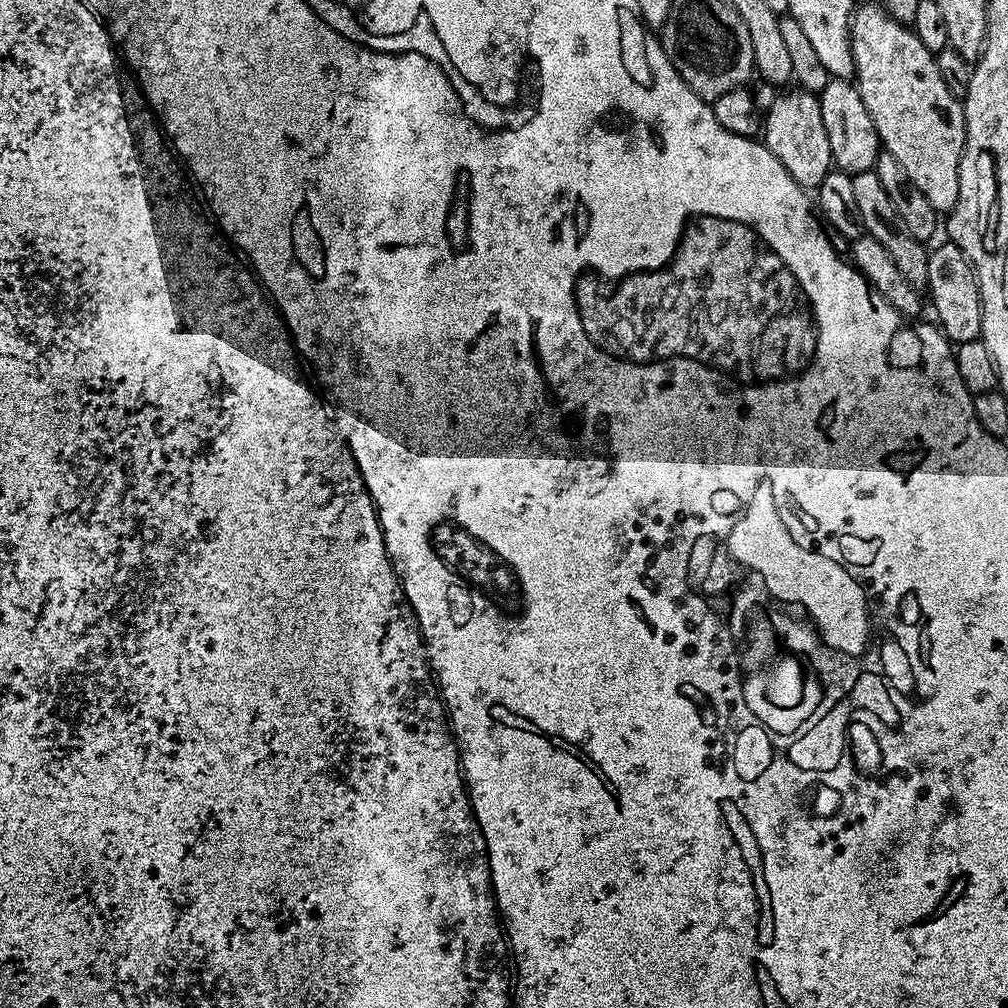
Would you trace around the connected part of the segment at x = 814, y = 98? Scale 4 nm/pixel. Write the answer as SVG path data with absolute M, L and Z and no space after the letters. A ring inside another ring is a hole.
M795 90L781 91L767 105L762 120L762 143L782 162L782 166L805 190L819 189L820 183L833 171L830 138L826 138L826 125L822 122L820 98L817 93Z

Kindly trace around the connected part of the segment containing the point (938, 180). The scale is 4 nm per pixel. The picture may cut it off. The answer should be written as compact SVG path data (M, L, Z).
M872 2L872 4L862 5L861 8L859 5L852 17L852 57L856 67L854 83L856 89L862 94L862 102L866 102L866 110L870 110L870 118L874 122L876 133L880 136L883 151L896 161L898 167L908 175L910 182L914 186L918 186L918 190L922 190L922 194L926 194L926 202L930 202L930 206L934 206L937 213L951 212L958 202L958 190L960 189L960 157L964 155L964 105L946 86L936 65L934 53L926 50L926 46L922 46L922 42L909 25L900 24L879 2Z

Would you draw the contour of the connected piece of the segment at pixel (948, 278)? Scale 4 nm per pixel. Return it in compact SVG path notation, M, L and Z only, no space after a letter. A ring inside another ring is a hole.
M943 242L928 253L928 283L926 292L932 295L932 304L936 307L935 319L945 336L953 345L970 342L980 336L982 326L982 306L980 305L980 287L976 281L976 272L966 253L951 242Z

